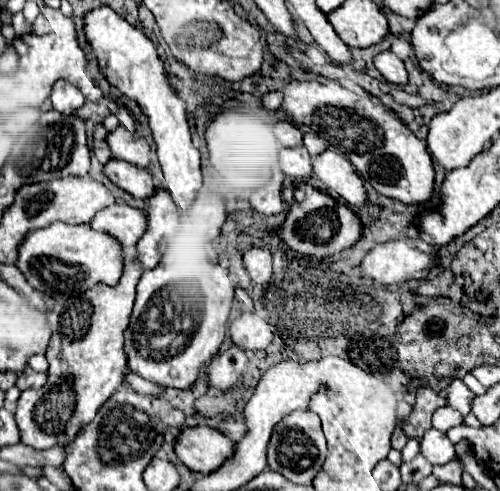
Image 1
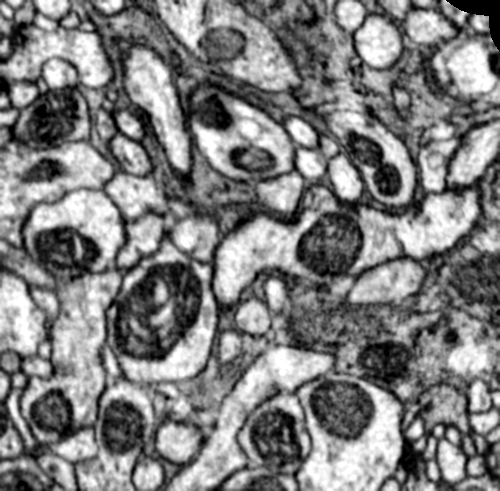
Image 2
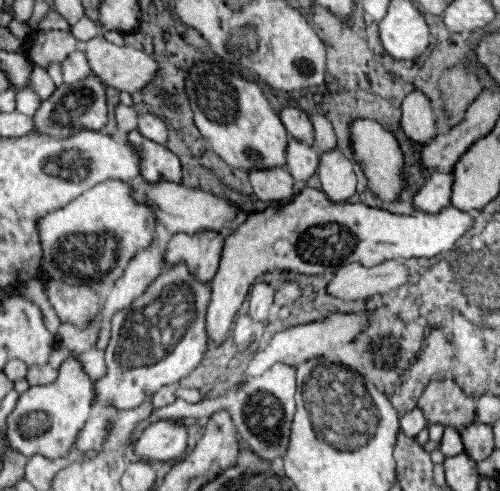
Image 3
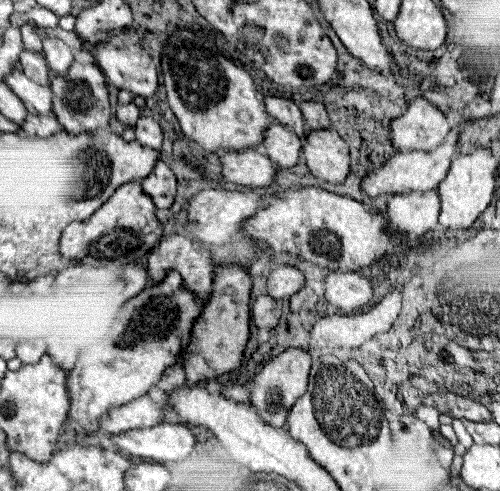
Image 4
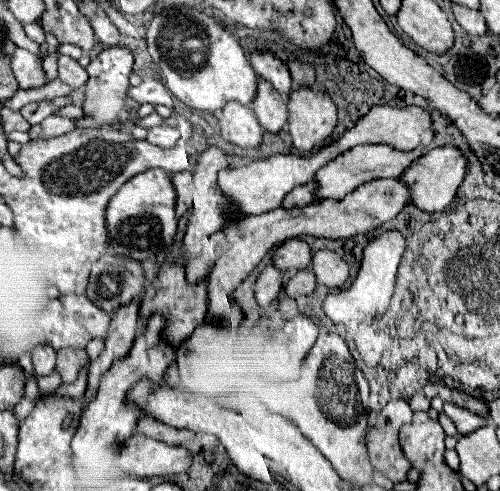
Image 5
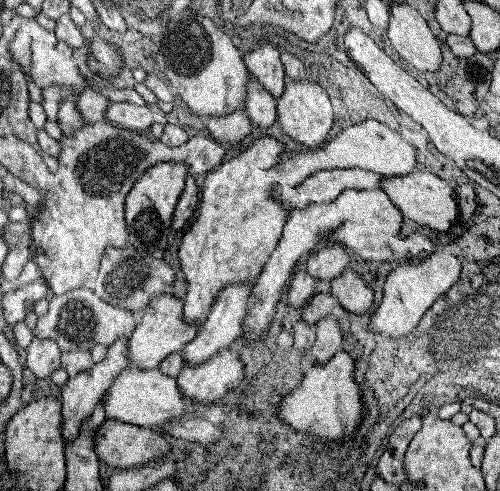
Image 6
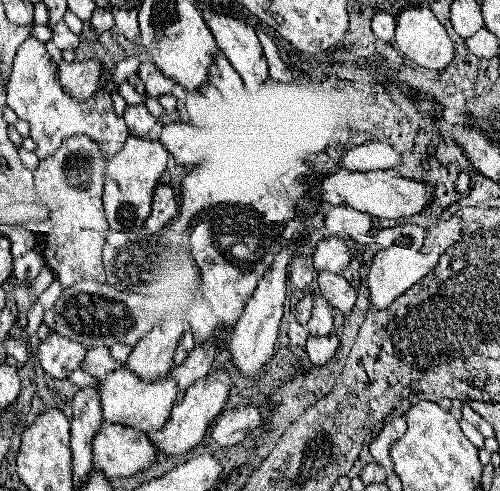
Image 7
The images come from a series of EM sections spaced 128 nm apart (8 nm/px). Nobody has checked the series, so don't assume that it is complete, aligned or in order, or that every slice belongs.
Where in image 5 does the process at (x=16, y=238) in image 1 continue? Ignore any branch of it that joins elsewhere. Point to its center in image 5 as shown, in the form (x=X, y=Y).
(x=59, y=229)

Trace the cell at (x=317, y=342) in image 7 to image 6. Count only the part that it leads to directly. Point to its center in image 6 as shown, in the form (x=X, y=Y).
(x=329, y=404)

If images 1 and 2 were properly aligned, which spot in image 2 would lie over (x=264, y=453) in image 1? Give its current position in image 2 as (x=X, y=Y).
(x=248, y=448)

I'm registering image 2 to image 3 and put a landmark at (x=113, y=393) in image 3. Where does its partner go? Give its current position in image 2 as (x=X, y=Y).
(x=118, y=389)

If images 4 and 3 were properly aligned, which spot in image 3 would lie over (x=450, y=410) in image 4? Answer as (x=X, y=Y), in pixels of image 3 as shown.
(x=447, y=410)

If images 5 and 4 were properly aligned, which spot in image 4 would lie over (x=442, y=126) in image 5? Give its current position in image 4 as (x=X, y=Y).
(x=453, y=139)

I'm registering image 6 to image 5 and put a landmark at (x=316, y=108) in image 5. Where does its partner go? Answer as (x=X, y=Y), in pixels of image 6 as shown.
(x=313, y=114)

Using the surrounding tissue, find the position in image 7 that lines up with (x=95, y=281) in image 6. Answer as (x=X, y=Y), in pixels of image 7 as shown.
(x=98, y=277)

